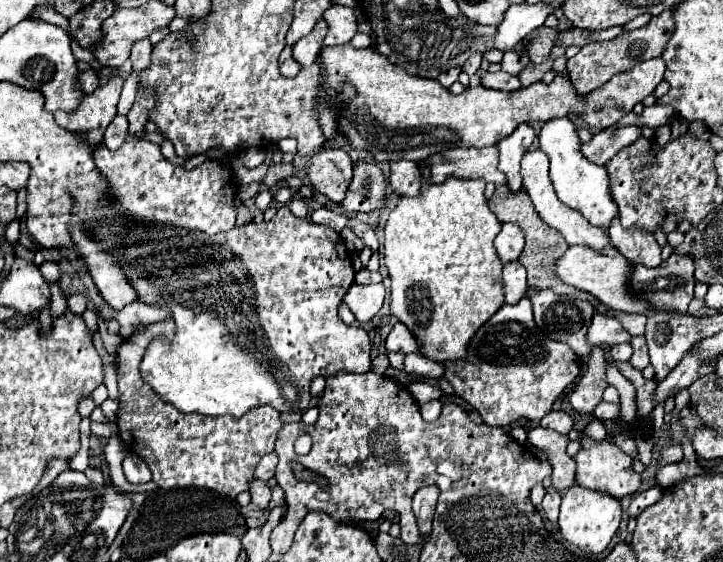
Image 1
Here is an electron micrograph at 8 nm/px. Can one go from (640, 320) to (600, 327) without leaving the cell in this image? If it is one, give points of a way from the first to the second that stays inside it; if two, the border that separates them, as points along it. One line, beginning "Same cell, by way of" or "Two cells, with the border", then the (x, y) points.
Two cells, with the border (596, 311), (598, 313), (610, 317), (617, 318), (617, 320), (619, 320), (619, 322), (622, 324), (622, 327), (627, 332), (629, 332), (631, 336)

